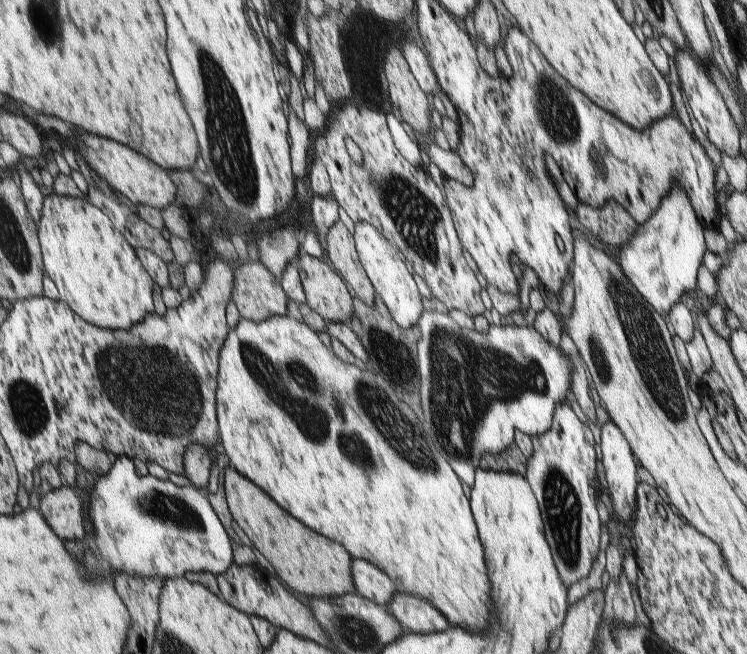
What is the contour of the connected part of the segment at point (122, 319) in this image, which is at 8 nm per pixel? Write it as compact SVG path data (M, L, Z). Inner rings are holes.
M54 193L46 195L44 218L39 222L39 226L47 272L57 285L61 299L72 306L82 318L88 319L88 322L100 328L132 331L136 325L144 322L146 317L157 312L155 302L157 282L140 258L139 251L132 246L127 235L116 226L107 211L88 199Z

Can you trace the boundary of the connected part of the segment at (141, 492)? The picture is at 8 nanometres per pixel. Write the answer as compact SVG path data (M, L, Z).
M126 455L116 461L110 474L97 478L90 505L96 538L88 540L90 554L84 558L84 562L100 574L114 576L116 572L126 570L134 576L164 578L167 581L170 578L186 578L190 573L211 572L220 576L234 566L234 543L208 499L207 492L198 487L178 486L170 479L160 480L152 474L138 474L134 459Z

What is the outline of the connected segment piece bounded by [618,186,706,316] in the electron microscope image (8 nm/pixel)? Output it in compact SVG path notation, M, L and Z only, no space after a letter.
M676 186L676 194L652 214L648 222L639 224L626 244L620 246L620 268L631 284L654 307L658 314L668 314L683 294L698 291L698 268L706 252L702 221L694 214L691 196L684 186Z

